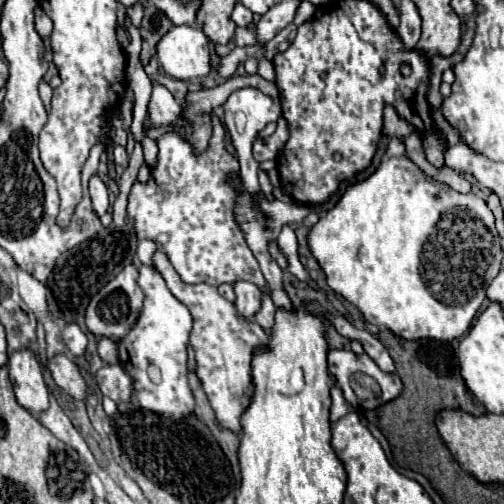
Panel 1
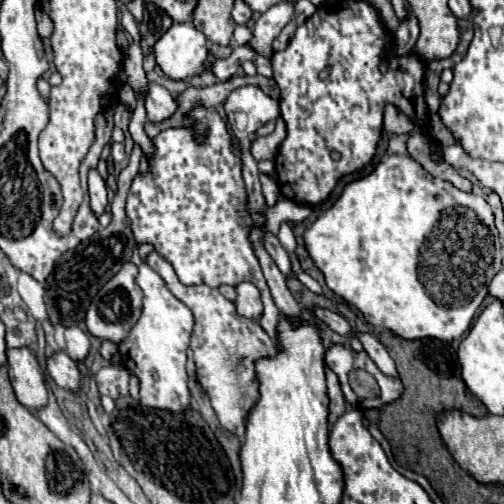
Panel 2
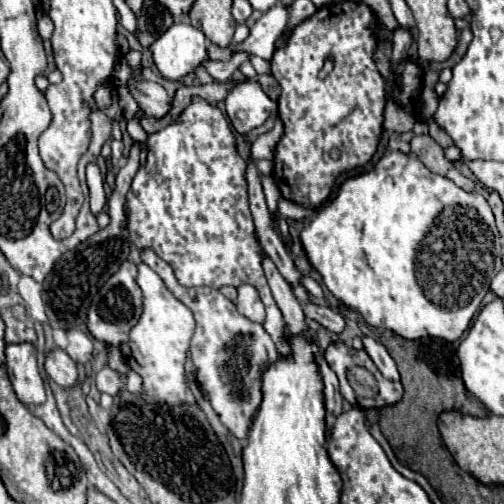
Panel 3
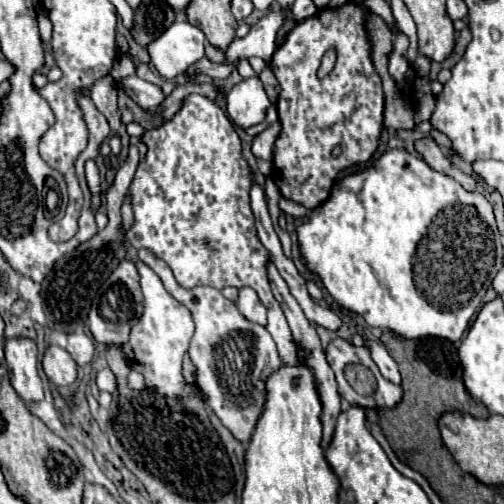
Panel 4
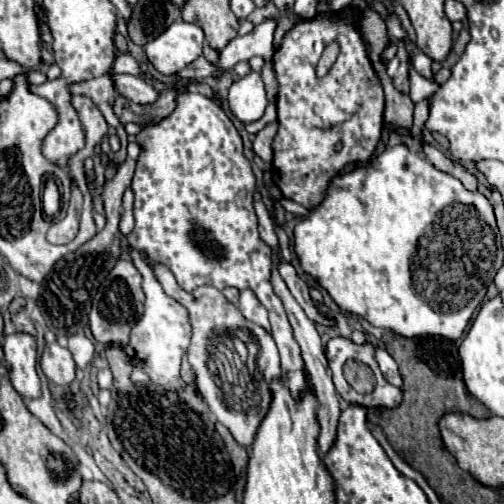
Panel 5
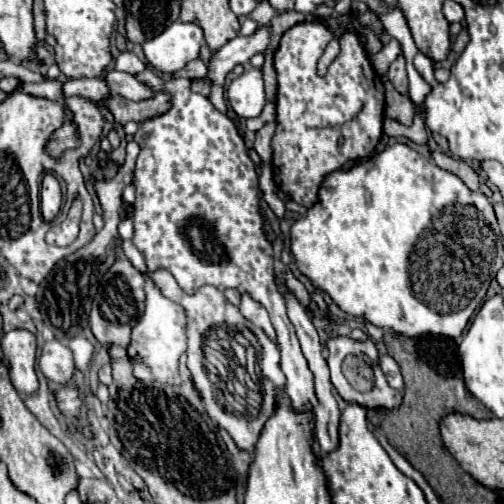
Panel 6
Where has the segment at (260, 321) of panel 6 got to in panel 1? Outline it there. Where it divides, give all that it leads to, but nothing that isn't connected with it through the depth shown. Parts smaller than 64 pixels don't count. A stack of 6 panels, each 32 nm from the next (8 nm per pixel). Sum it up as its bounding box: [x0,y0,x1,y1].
[234,282,260,318]

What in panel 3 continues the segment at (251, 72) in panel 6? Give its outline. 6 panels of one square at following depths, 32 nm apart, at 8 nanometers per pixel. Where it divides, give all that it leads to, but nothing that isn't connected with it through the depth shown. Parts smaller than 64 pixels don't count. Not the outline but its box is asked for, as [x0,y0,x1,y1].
[226,80,278,134]

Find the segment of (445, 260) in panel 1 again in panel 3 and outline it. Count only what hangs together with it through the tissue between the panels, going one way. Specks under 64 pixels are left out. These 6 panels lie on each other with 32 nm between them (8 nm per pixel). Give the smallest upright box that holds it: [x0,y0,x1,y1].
[300,152,502,342]

